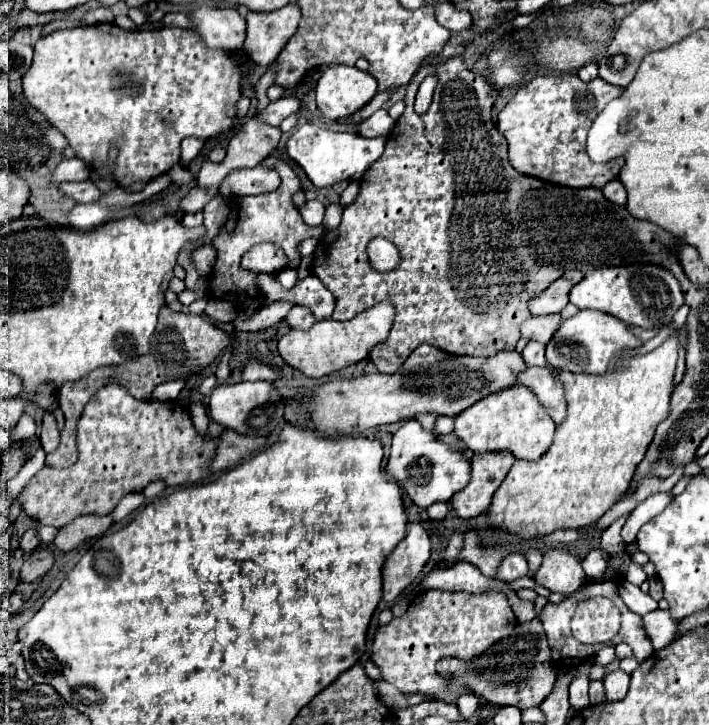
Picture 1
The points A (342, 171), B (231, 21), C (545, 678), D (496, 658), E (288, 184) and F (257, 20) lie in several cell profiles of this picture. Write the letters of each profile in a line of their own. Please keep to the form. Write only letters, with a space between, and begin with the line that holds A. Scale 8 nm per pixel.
A
B
C D
E
F

